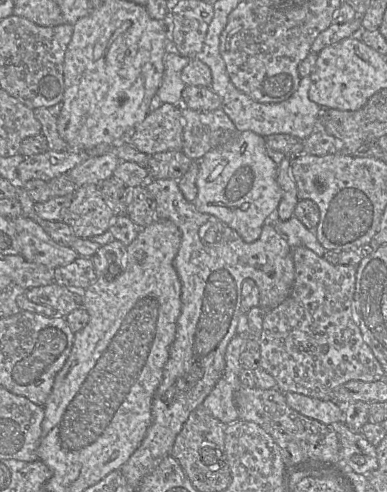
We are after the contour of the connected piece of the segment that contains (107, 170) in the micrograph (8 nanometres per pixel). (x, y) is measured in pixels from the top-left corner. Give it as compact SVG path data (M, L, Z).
M112 154L91 157L69 171L69 177L77 187L86 184L97 185L113 177L113 172L120 162L121 160Z

